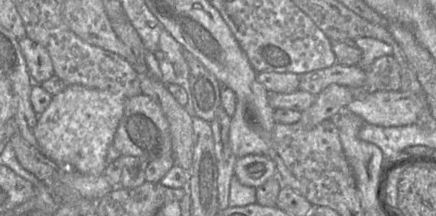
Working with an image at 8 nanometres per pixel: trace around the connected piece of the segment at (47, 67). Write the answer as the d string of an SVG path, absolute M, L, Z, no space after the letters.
M27 36L19 39L18 44L34 84L41 84L55 74L51 57L43 46Z

